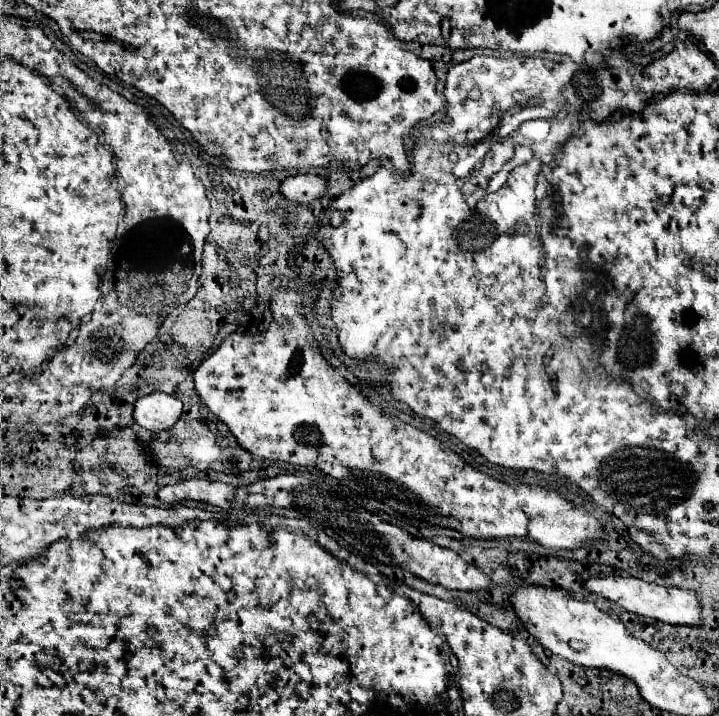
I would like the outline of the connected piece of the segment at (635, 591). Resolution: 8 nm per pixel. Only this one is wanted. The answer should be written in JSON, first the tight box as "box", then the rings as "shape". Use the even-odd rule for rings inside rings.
{"box":[586,576,702,626],"shape":[[[606,576],[606,578],[590,578],[586,584],[586,590],[592,594],[600,594],[618,606],[622,606],[628,612],[642,614],[672,626],[700,626],[702,624],[702,600],[698,592],[694,590],[682,590],[676,586],[660,586],[650,584],[634,576]]]}

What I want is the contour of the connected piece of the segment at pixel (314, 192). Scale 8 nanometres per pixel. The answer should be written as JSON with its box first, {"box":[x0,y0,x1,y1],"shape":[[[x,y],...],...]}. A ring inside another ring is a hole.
{"box":[280,174,328,204],"shape":[[[296,174],[296,176],[286,178],[282,182],[280,190],[292,202],[310,204],[310,202],[316,202],[326,196],[328,180],[318,174]]]}

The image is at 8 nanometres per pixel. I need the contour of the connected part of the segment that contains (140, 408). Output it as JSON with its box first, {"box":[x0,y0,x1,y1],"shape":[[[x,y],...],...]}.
{"box":[134,392,182,432],"shape":[[[152,392],[134,404],[134,420],[152,432],[172,428],[182,414],[182,402],[166,392]]]}

